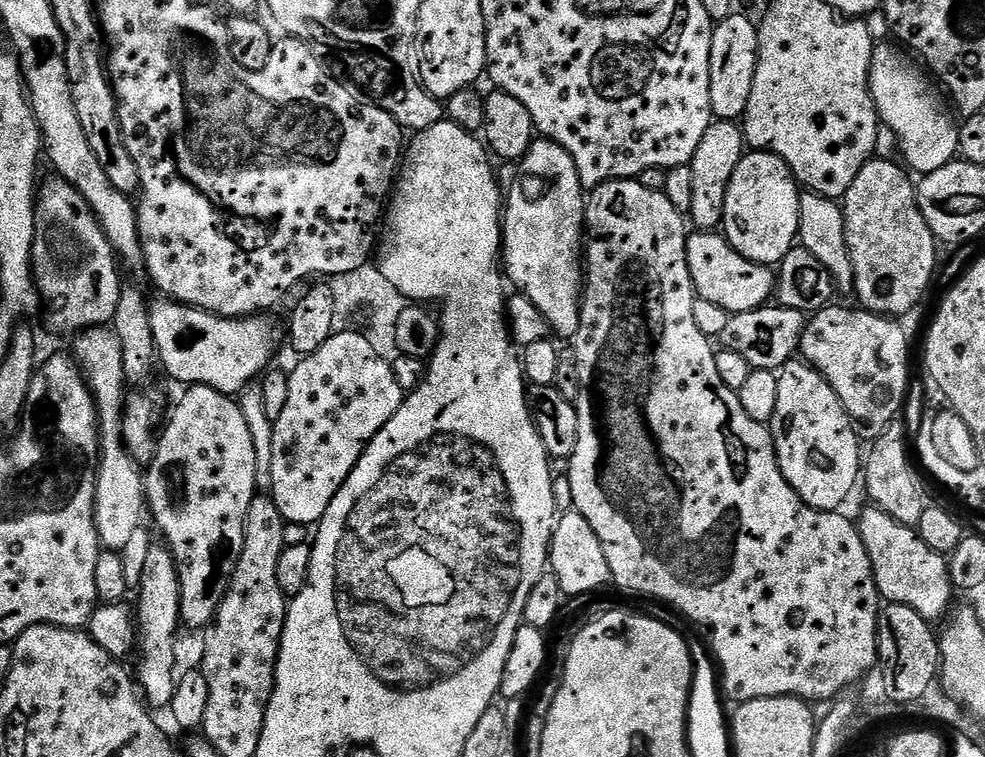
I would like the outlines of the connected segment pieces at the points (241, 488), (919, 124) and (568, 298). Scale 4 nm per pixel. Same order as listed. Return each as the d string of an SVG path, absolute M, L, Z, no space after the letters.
M205 384L185 387L183 392L184 397L177 402L173 412L171 409L159 433L156 453L143 473L144 499L150 516L152 514L157 526L164 531L163 539L176 560L181 584L180 619L183 627L203 630L215 618L242 554L246 514L250 510L250 502L258 494L258 469L254 466L258 444L250 426L246 426L246 414L233 397Z
M880 42L873 47L868 89L872 91L872 101L876 103L876 115L884 126L894 130L899 155L904 155L903 163L913 173L927 174L942 170L942 166L957 159L960 151L957 117L950 111L946 100L944 105L940 97L941 89L934 83L933 77L903 47L892 42Z
M537 138L533 140L530 150L518 161L516 169L516 177L511 188L506 192L506 203L502 208L502 268L512 279L512 284L517 293L526 298L530 298L530 302L534 302L534 306L538 306L538 310L542 310L542 314L546 318L549 329L553 333L556 332L560 336L575 337L578 326L580 325L580 302L582 299L582 289L586 283L585 273L582 271L582 253L586 248L586 229L584 227L584 210L586 207L586 189L578 178L578 170L574 166L574 158L570 158L570 154L566 154L566 150L562 150L562 146L558 146L553 140L545 140Z

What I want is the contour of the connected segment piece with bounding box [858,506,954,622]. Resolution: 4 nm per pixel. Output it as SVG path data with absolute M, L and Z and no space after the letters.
M875 506L864 509L859 516L858 527L866 554L870 554L876 585L885 601L910 606L930 622L936 622L939 616L949 615L954 595L949 561L941 553L930 550L915 527L898 523Z

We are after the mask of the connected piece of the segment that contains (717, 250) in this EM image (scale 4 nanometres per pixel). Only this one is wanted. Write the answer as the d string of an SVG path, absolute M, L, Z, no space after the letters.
M696 230L689 235L686 246L686 262L690 266L690 278L692 285L696 288L697 297L706 302L714 302L714 306L722 306L729 314L749 312L755 308L765 307L773 299L777 273L767 264L748 261L732 248L730 241L715 231Z

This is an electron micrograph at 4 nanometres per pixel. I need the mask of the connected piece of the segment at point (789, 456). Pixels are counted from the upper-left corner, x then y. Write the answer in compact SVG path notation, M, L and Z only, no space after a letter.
M803 358L787 360L778 369L778 406L774 409L770 431L776 447L778 466L786 482L790 482L790 486L800 495L802 502L823 512L837 511L845 501L846 494L853 489L856 481L861 479L862 465L859 460L861 440L856 433L853 420L843 408L830 382Z

